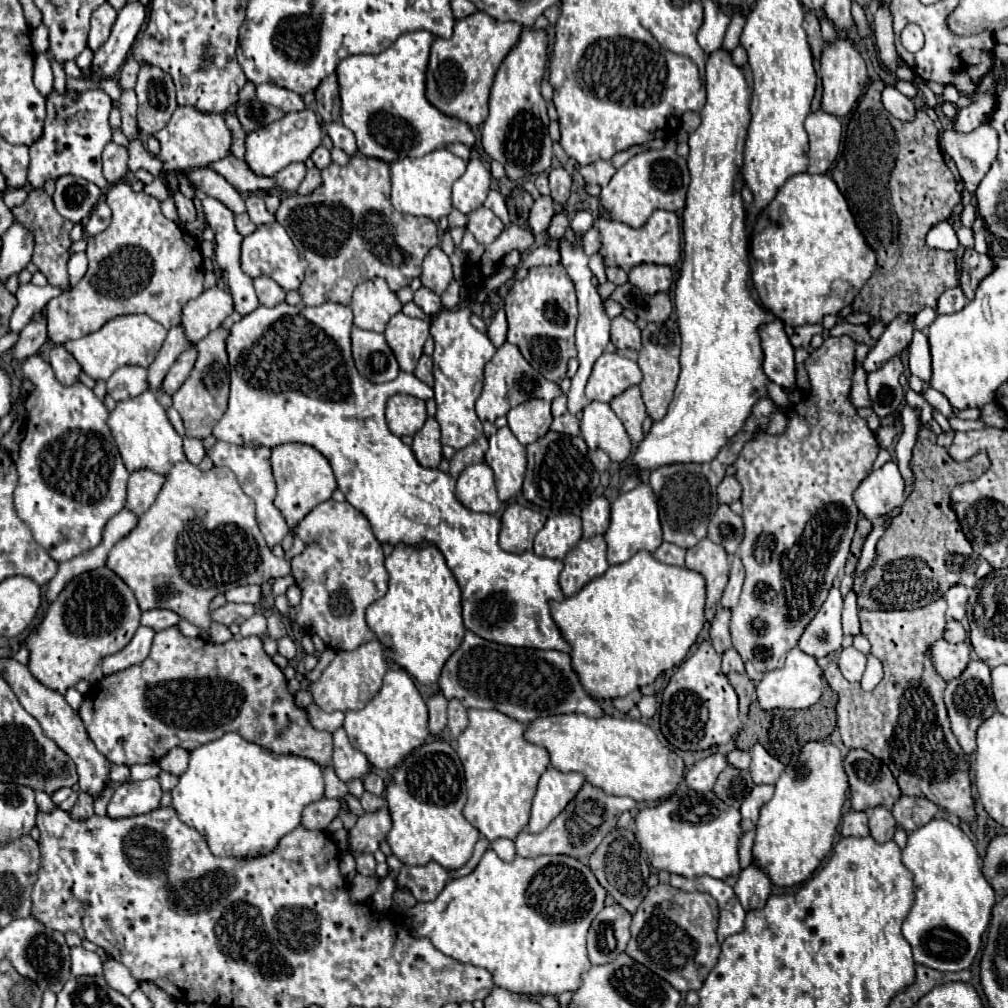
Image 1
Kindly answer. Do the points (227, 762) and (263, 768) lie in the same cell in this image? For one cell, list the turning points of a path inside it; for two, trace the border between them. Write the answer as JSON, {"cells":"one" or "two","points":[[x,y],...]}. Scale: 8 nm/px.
{"cells":"one","points":[[244,753]]}

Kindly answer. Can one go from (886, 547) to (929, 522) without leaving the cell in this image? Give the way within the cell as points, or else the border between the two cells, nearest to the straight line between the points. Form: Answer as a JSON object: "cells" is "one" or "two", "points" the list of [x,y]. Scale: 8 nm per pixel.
{"cells":"one","points":[[929,523]]}

